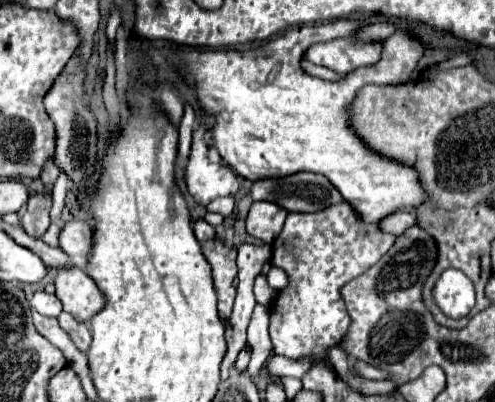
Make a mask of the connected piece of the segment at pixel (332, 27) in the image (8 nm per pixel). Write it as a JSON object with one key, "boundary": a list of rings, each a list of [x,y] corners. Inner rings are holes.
{"boundary":[[[337,20],[337,22],[313,24],[313,26],[295,26],[287,30],[285,34],[281,34],[279,38],[255,50],[245,50],[245,52],[241,50],[207,50],[207,52],[191,50],[191,52],[181,52],[179,62],[181,62],[181,76],[189,80],[189,84],[195,88],[199,108],[203,110],[203,114],[215,118],[213,128],[211,128],[213,146],[219,150],[223,162],[233,166],[233,170],[239,176],[253,182],[261,178],[281,178],[281,176],[289,176],[301,170],[319,172],[329,178],[329,182],[341,192],[345,202],[349,202],[353,210],[357,210],[357,214],[365,218],[365,222],[377,222],[395,210],[415,208],[425,198],[425,194],[411,166],[403,166],[401,162],[391,162],[389,158],[381,158],[373,154],[359,140],[359,136],[349,128],[349,114],[345,108],[355,98],[355,92],[365,84],[397,85],[413,80],[415,74],[419,74],[415,66],[417,66],[417,60],[423,56],[423,46],[411,40],[403,30],[399,30],[383,42],[383,54],[381,54],[379,64],[373,64],[369,68],[357,68],[339,82],[327,82],[327,80],[321,80],[321,78],[315,78],[303,72],[301,56],[311,44],[351,36],[357,28],[359,24],[353,20]]]}

